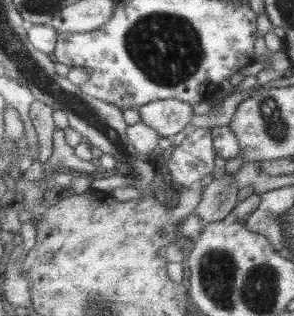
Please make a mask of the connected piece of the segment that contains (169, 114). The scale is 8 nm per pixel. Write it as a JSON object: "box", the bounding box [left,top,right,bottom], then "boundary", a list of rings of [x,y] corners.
{"box":[137,99,192,138],"boundary":[[[178,99],[155,100],[137,108],[139,121],[156,131],[158,137],[172,138],[183,130],[192,106]]]}

